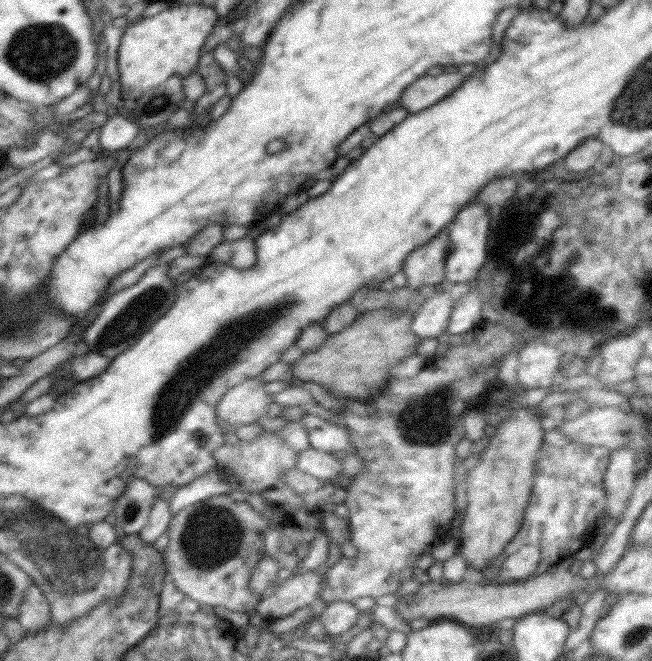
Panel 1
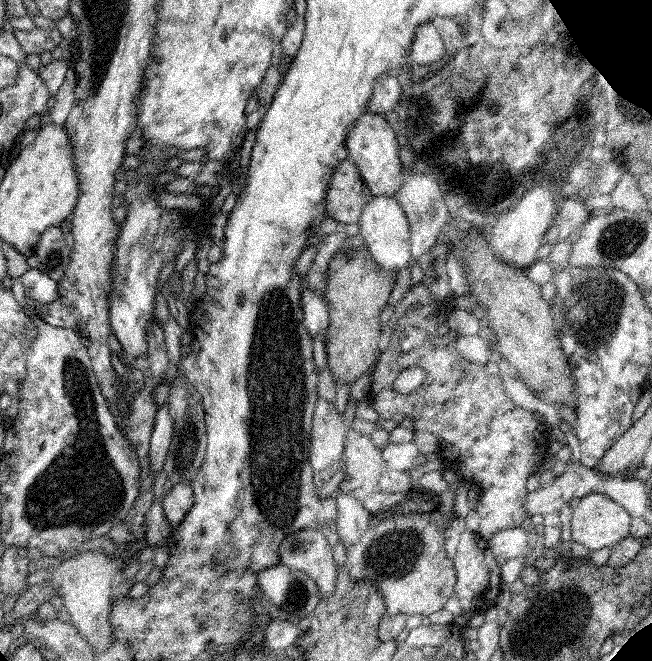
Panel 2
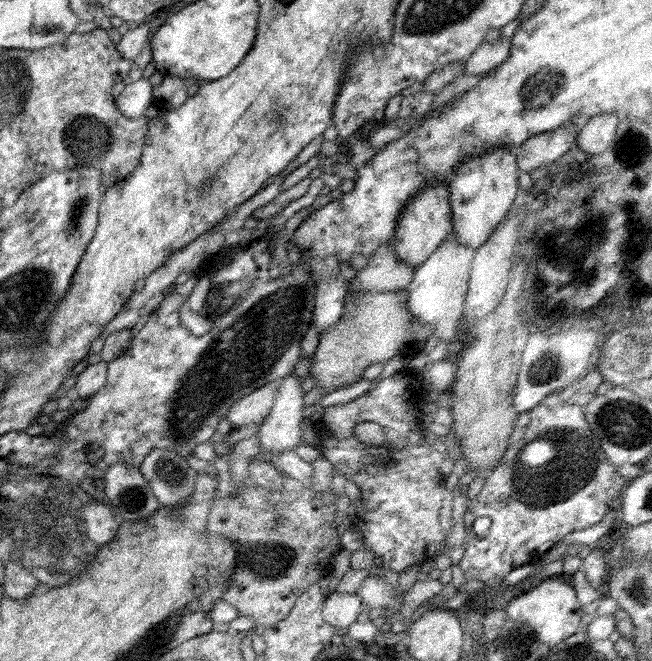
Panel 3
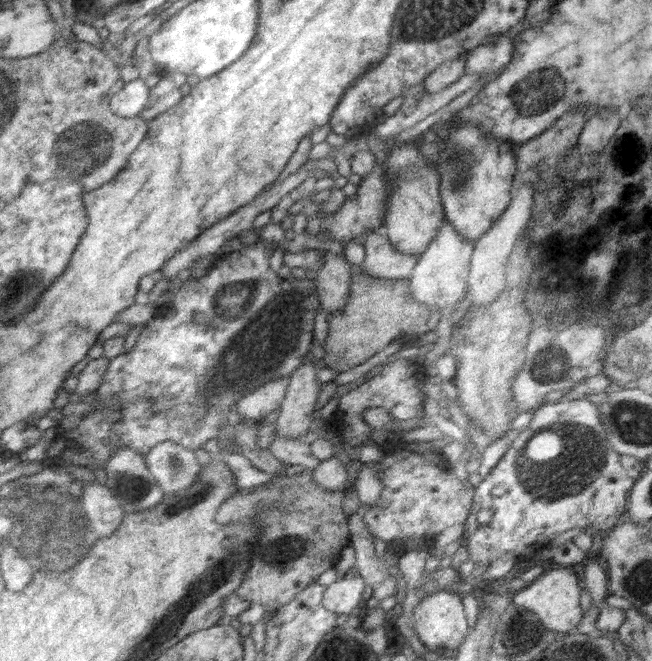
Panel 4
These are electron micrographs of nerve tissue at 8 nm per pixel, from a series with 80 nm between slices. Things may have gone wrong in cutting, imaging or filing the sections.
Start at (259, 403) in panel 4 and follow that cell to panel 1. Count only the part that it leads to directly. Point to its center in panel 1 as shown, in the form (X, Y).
(245, 404)

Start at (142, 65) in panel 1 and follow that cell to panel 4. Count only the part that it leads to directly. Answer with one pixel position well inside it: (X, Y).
(206, 37)

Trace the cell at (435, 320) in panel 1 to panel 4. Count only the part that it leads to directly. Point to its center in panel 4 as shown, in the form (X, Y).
(442, 277)

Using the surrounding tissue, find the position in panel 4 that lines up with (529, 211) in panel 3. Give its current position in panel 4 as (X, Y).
(525, 218)

